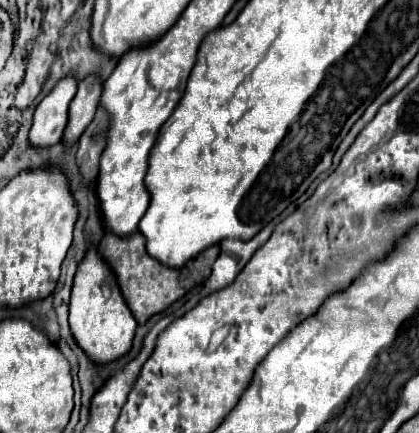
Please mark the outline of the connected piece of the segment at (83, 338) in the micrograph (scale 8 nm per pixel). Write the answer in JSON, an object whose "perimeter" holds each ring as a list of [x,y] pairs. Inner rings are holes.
{"perimeter":[[[89,247],[85,251],[85,257],[81,259],[81,263],[77,265],[77,271],[73,277],[73,289],[71,289],[71,303],[69,303],[69,325],[71,325],[71,331],[73,331],[79,347],[95,363],[109,363],[117,357],[123,357],[131,349],[137,321],[131,315],[131,309],[127,307],[127,303],[121,295],[115,275],[111,273],[107,261],[99,255],[97,247]],[[103,279],[109,279],[109,283],[111,283],[109,297],[105,297],[101,293]]]}

